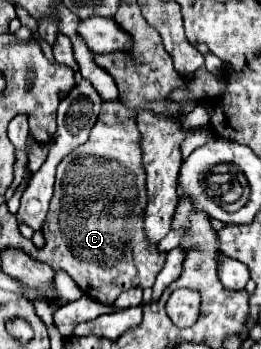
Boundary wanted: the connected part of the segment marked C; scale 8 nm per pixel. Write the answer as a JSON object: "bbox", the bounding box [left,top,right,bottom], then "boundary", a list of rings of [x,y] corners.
{"bbox":[23,100,167,304],"boundary":[[[119,100],[103,102],[101,114],[89,134],[89,140],[75,148],[71,154],[67,154],[57,166],[55,190],[43,226],[43,234],[47,234],[45,248],[37,250],[27,240],[27,246],[23,250],[27,252],[27,256],[49,264],[53,270],[67,272],[89,298],[99,300],[101,304],[115,302],[115,298],[129,288],[151,288],[167,258],[167,254],[157,252],[157,246],[149,244],[143,234],[147,192],[139,146],[141,134],[137,130],[135,116],[137,110],[125,108]]]}

